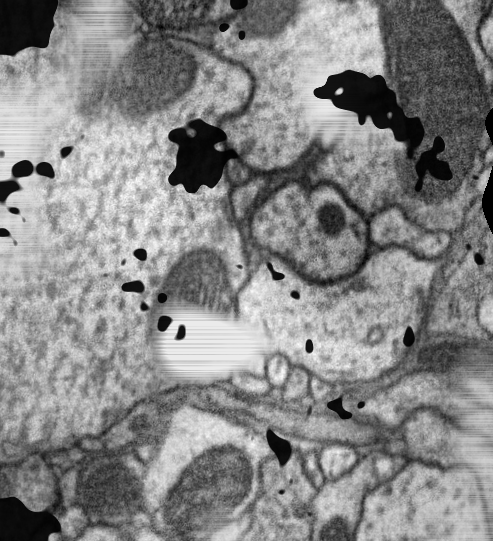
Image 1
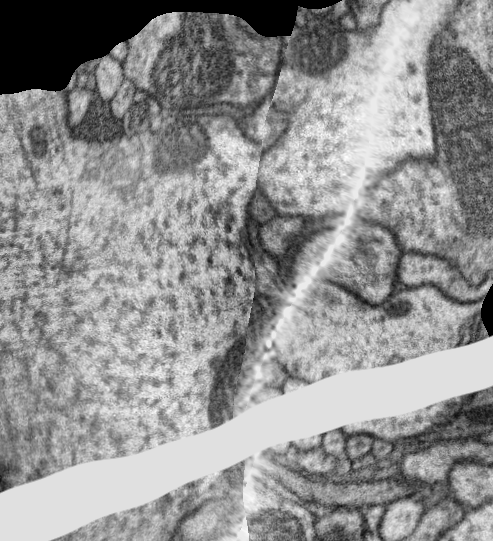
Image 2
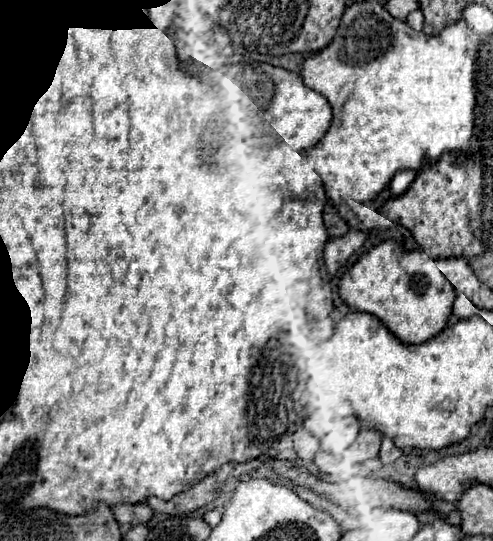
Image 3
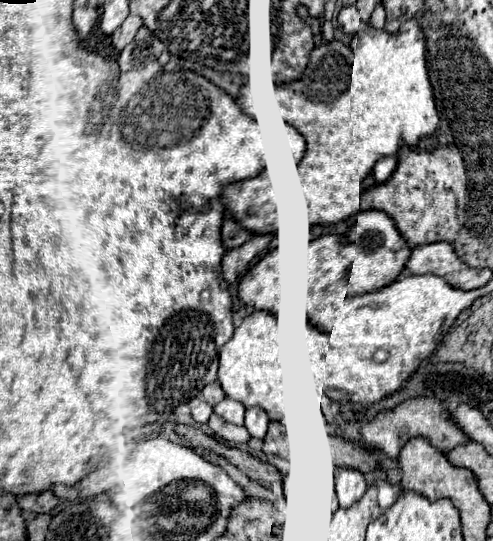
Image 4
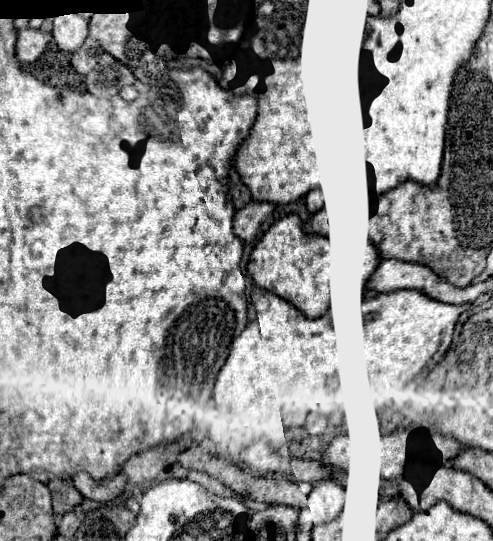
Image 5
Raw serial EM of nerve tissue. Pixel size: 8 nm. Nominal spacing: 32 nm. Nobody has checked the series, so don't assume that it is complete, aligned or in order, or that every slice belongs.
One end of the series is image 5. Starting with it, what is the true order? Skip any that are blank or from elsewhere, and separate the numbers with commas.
5, 2, 3, 4, 1

